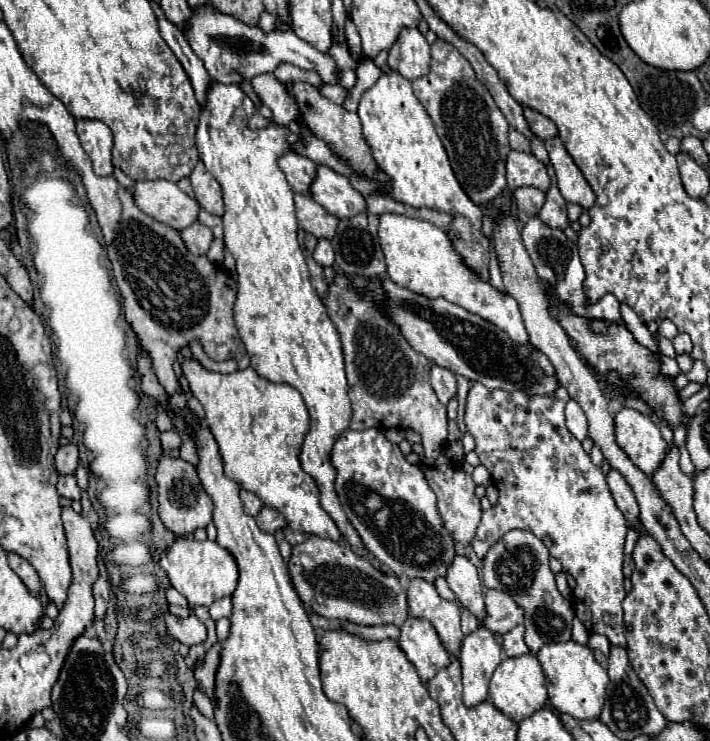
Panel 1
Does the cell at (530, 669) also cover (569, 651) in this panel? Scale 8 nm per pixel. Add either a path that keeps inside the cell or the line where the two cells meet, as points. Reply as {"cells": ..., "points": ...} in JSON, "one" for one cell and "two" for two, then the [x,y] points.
{"cells":"two","points":[[536,654],[537,659],[539,660],[541,667],[543,668],[543,673],[546,677],[547,691],[549,696],[549,706]]}

